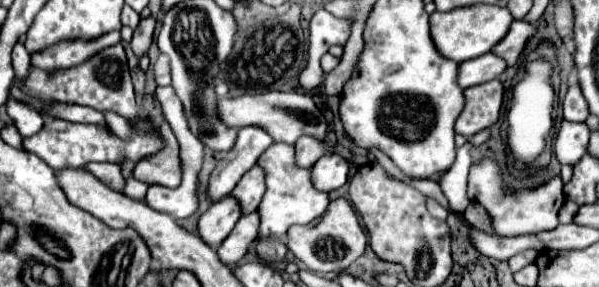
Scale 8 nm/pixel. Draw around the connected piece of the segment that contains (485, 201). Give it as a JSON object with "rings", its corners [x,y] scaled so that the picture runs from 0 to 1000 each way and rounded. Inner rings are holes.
{"rings":[[[808,554],[785,582],[781,686],[785,686],[785,700],[795,700],[805,721],[811,721],[811,735],[821,756],[821,784],[825,784],[828,812],[838,826],[885,819],[885,812],[905,812],[905,805],[925,798],[932,784],[932,735],[945,700],[935,617],[915,631],[912,645],[905,645],[898,659],[878,659],[861,679],[845,672],[841,645],[838,645],[838,617],[835,617],[835,582],[821,554]]]}

